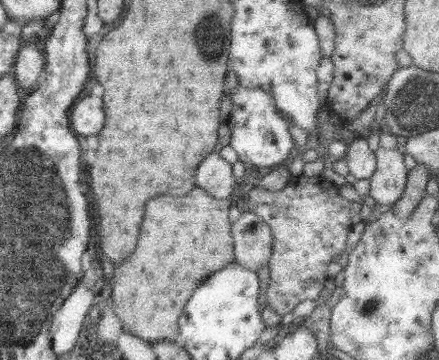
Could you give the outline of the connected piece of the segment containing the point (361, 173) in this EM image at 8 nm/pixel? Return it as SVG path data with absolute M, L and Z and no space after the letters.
M366 136L352 140L347 146L343 159L347 162L349 173L358 180L368 180L375 171L376 156L369 148Z

